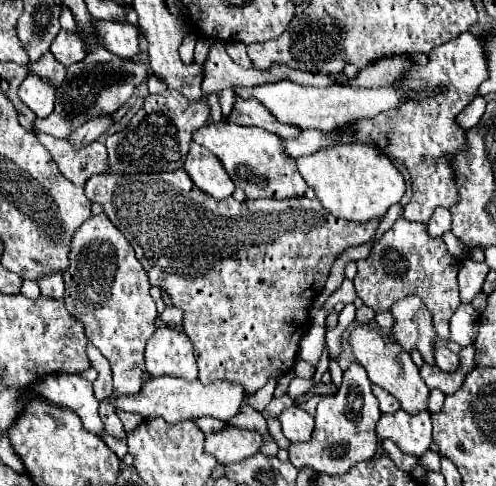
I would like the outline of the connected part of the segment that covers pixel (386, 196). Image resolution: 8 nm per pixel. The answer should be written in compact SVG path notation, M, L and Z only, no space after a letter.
M334 145L320 149L312 155L296 159L296 167L308 187L312 187L320 203L336 217L350 221L368 221L384 217L386 211L398 203L406 191L404 177L392 165L392 161L372 145Z

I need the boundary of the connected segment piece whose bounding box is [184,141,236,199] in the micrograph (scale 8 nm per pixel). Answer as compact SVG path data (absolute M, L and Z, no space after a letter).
M194 141L190 143L190 151L186 157L184 169L198 189L202 189L204 193L208 193L216 199L230 197L236 189L224 169L224 165L220 163L220 159Z

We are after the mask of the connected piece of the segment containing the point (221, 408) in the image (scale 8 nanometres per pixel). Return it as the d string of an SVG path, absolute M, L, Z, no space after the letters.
M152 377L136 395L128 395L128 397L120 397L116 399L116 407L122 411L130 411L130 413L140 413L146 419L152 417L162 417L168 423L180 423L186 419L198 419L198 417L216 417L220 421L230 421L232 417L238 415L240 407L250 399L250 395L246 393L244 385L240 383L232 383L226 379L218 379L212 381L208 385L204 385L200 379L194 381L186 381L180 377Z

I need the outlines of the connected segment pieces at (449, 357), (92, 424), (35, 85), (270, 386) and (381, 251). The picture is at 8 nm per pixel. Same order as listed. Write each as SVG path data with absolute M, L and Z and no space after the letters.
M440 343L434 345L434 361L436 361L436 367L442 371L456 371L458 367L458 355Z
M52 373L38 379L36 387L32 385L32 395L44 397L58 407L72 409L86 431L102 437L104 425L98 417L98 399L94 397L90 381L68 373Z
M28 73L28 77L18 87L18 97L38 115L48 117L48 113L54 111L54 95L56 87L42 81L38 75Z
M270 377L268 383L266 383L260 391L256 391L256 393L252 395L252 403L250 403L250 405L252 405L256 411L262 411L262 409L268 405L268 401L272 399L274 389L276 389L276 377Z
M398 219L378 241L374 241L370 255L356 261L358 273L354 277L354 287L364 305L372 307L376 313L390 311L392 303L402 297L416 295L432 313L432 323L436 335L442 341L450 339L450 317L460 305L458 297L458 259L450 255L442 237L430 237L424 223L412 223Z

